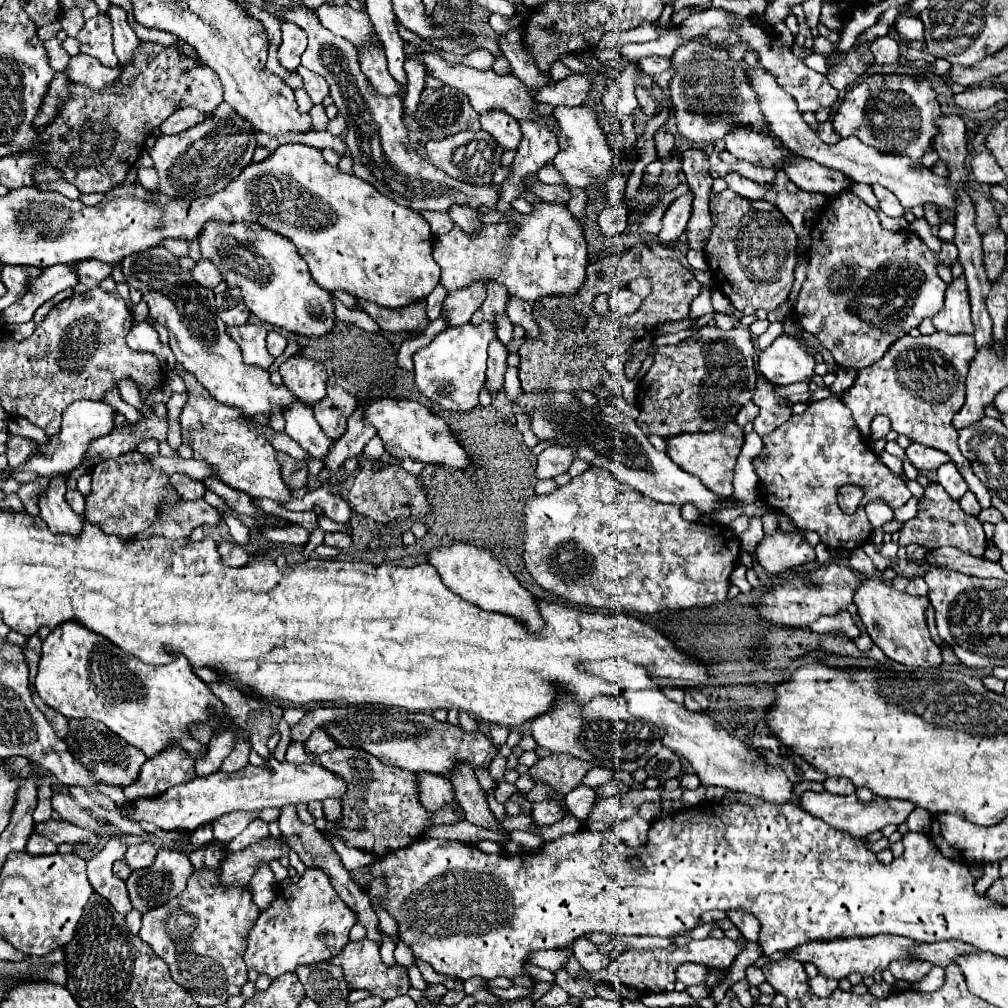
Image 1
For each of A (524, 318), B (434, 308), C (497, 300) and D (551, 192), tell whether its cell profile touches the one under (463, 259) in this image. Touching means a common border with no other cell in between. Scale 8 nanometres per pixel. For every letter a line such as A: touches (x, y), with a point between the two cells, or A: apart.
A: touches (521, 298)
B: touches (444, 287)
C: touches (501, 284)
D: touches (554, 202)

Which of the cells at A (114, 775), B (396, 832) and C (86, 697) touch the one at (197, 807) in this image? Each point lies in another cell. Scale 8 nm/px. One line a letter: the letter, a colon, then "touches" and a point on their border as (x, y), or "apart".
A: apart
B: touches (337, 774)
C: touches (234, 770)

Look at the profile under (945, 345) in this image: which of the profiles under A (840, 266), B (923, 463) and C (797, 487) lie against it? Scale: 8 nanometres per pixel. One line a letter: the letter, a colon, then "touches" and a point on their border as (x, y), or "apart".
A: touches (883, 355)
B: touches (933, 448)
C: touches (853, 418)

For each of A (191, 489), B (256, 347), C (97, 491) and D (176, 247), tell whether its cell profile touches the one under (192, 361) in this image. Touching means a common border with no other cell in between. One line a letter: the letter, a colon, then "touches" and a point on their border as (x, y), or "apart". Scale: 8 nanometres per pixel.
A: apart
B: touches (241, 351)
C: apart
D: touches (169, 251)

